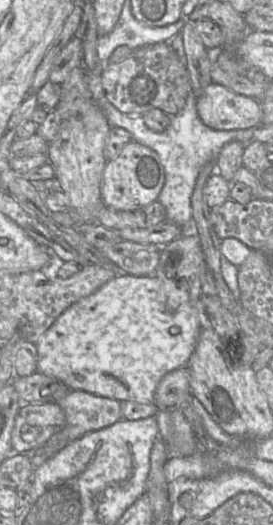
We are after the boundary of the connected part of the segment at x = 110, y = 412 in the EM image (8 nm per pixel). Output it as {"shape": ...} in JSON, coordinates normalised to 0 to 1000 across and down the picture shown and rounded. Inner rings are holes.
{"shape":[[[260,743],[253,750],[212,766],[212,770],[238,789],[234,811],[150,850],[114,859],[88,861],[106,867],[125,891],[150,888],[168,876],[304,829],[396,813],[447,798],[440,764],[370,756],[297,743]]]}

